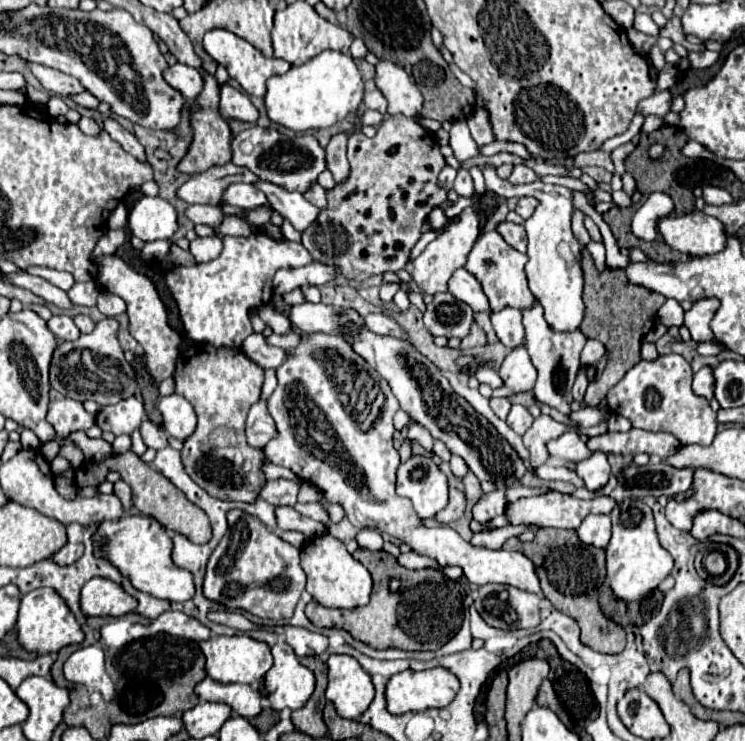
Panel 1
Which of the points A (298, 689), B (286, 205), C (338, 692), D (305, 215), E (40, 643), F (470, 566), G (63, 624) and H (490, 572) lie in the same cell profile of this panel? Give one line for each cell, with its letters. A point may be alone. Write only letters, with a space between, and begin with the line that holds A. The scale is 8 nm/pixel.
A
B D
C
E G
F H

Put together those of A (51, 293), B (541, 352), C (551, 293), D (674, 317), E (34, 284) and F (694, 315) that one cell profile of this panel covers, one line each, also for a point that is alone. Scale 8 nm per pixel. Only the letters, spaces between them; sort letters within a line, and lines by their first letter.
A E
B
C
D
F

